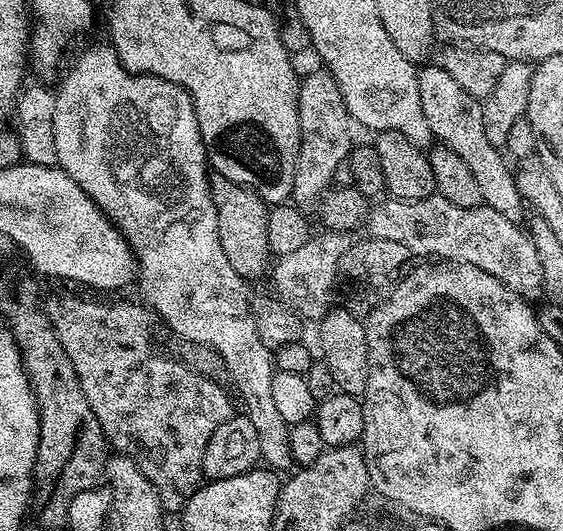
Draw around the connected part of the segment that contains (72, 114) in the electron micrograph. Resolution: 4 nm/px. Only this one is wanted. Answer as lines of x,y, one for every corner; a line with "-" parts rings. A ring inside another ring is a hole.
104,46
104,48
91,48
88,52
83,53
79,61
72,66
67,72
67,77
63,80
63,85
57,88
55,92
56,98
56,110
53,111
53,141
56,147
56,165
62,172
69,174
69,178
73,178
73,182
77,182
77,186
81,186
81,190
85,190
85,194
89,194
89,198
93,198
93,202
97,205
101,211
108,216
111,221
114,222
116,228
119,229
120,234
127,239
127,245
131,248
131,252
135,255
135,263
137,265
137,285
139,284
139,292
143,297
141,297
142,303
146,307
150,308
152,313
156,317
159,316
180,336
183,340
192,340
195,344
204,344
207,348
212,348
217,355
223,358
224,364
227,366
227,372
231,375
231,380
235,383
234,391
237,393
239,391
239,396
243,399
242,411
249,418
249,422
253,422
253,427
257,429
257,440
259,442
259,455
261,457
262,463
264,465
270,466
272,469
280,470
279,468
292,467
293,461
291,458
291,447
289,446
289,434
287,433
288,425
283,423
280,412
277,410
277,405
273,402
273,390
271,389
271,383
275,377
277,371
276,365
273,363
273,352
265,346
265,342
261,342
261,337
257,334
257,326
255,325
255,313
253,311
252,301
247,301
247,288
248,285
244,280
240,278
237,274
237,270
233,270
233,266
229,266
229,258
225,258
225,250
221,250
221,238
217,234
217,206
213,206
213,198
211,197
211,176
209,175
209,165
207,163
207,151
203,145
203,139
201,138
201,130
197,126
197,114
195,113
195,107
191,101
191,95
185,91
181,86
177,86
173,82
169,82
165,78
157,78
156,76
139,76
136,72
130,72
125,70
125,66
117,58
114,48
110,46

